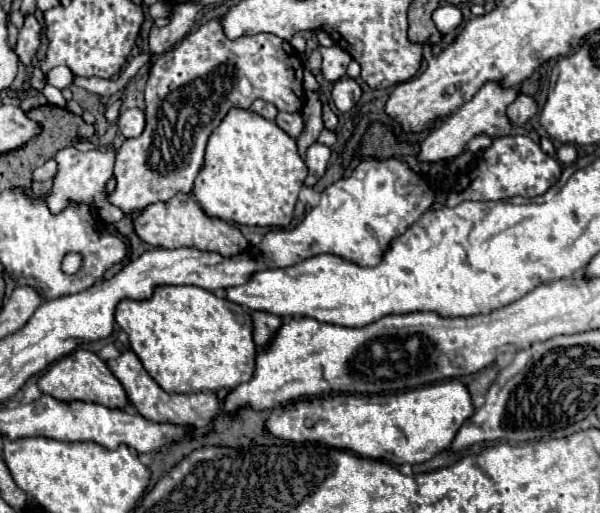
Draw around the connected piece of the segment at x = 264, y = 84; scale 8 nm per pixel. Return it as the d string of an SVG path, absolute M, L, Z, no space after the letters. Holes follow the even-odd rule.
M211 19L205 25L187 33L177 45L169 51L161 53L151 71L145 85L145 131L137 139L127 139L123 147L117 151L115 161L115 177L117 189L111 195L109 203L117 205L125 213L135 209L145 209L157 201L169 201L177 193L191 193L193 181L203 169L203 155L209 135L215 127L225 119L229 109L249 109L255 99L263 99L273 103L279 111L301 113L305 105L305 89L303 89L303 63L299 53L291 47L287 39L281 39L273 33L257 33L245 35L239 39L229 39L223 33L221 21ZM246 79L251 83L251 91L242 91L240 81Z

